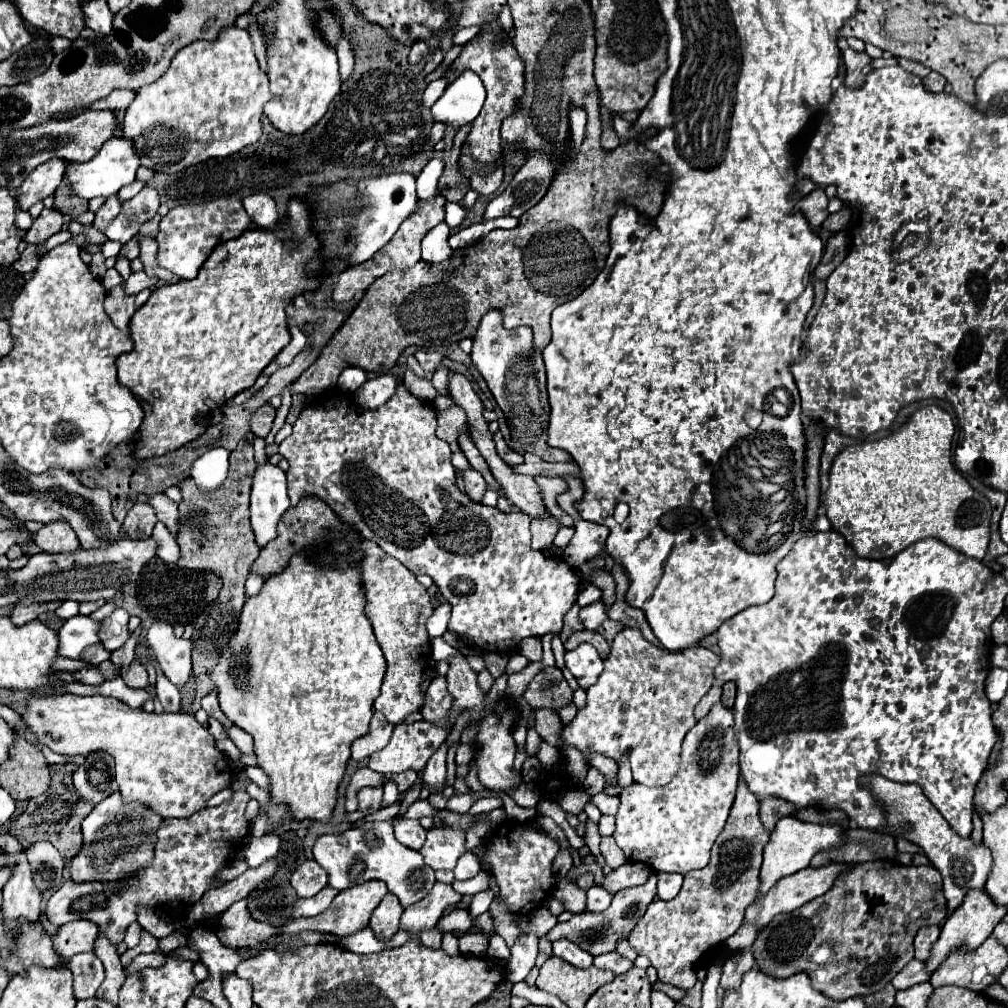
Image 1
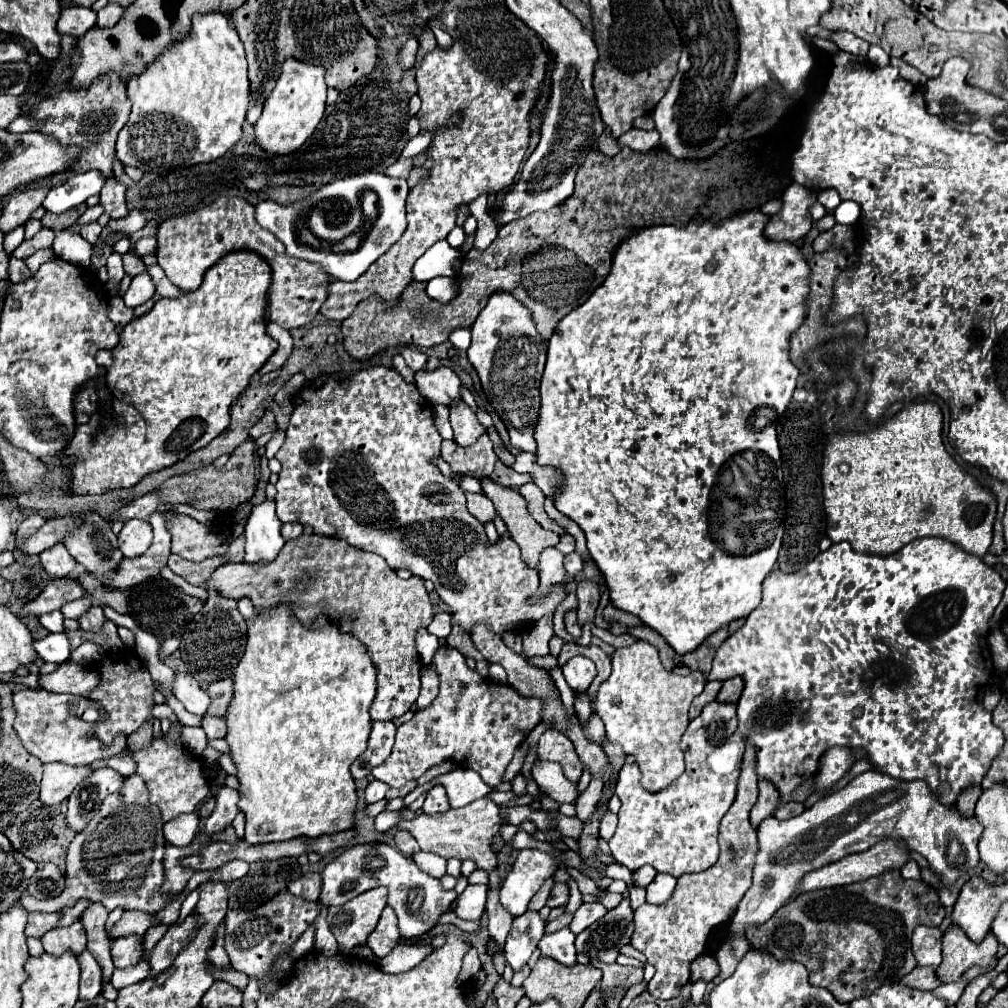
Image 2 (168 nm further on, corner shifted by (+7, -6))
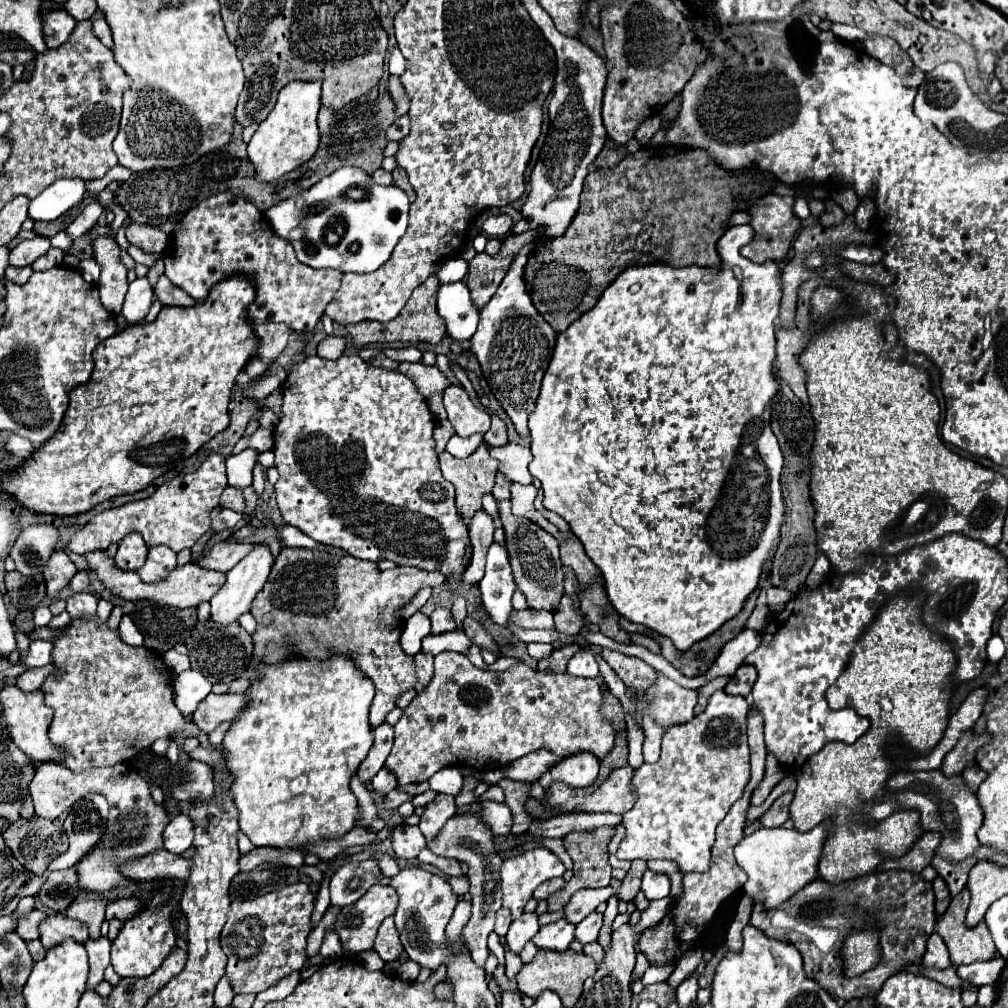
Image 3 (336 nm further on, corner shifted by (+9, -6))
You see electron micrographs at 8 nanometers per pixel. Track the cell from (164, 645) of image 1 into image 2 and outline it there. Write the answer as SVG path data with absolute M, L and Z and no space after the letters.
M174 671L172 693L194 715L204 715L210 705L210 695L198 687L198 683L196 683L196 679L192 679L192 675L182 673L182 671Z

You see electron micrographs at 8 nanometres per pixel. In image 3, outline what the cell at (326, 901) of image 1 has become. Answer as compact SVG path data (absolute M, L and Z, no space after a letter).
M306 883L288 885L270 895L248 901L234 901L228 921L220 933L222 949L228 957L226 977L234 993L260 993L280 979L300 971L306 963L306 939L312 931L314 895Z

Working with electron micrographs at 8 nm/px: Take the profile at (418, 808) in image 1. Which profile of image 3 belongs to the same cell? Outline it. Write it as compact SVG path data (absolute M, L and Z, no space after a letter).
M334 655L326 663L318 663L316 659L286 661L280 665L262 663L258 671L262 679L254 681L246 691L250 707L232 723L222 743L228 769L236 777L230 789L240 809L240 831L254 847L308 849L322 839L340 839L358 819L358 801L350 791L350 781L374 743L368 723L374 685L344 655Z

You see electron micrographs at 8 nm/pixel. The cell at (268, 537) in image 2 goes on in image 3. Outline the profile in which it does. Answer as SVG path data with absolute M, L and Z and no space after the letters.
M254 545L254 551L250 551L250 555L246 555L246 559L242 559L230 573L226 573L226 583L210 599L210 605L212 605L212 615L210 617L214 619L214 623L230 625L230 623L238 621L240 615L248 613L250 607L252 607L254 597L264 587L264 583L270 575L270 569L272 569L272 555L270 555L268 545Z

